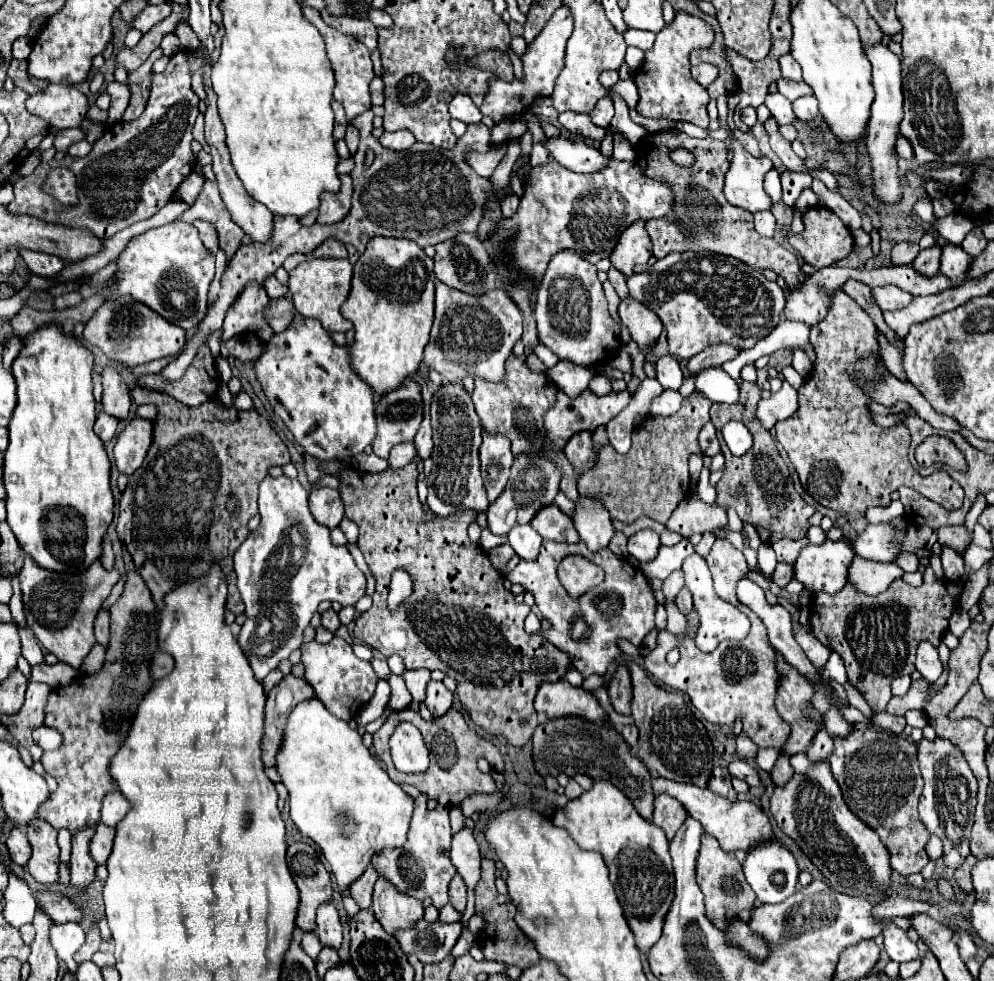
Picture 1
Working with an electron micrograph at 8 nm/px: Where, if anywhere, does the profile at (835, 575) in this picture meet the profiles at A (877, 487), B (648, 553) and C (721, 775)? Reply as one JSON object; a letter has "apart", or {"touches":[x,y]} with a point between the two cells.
{"A":"apart","B":"apart","C":"apart"}

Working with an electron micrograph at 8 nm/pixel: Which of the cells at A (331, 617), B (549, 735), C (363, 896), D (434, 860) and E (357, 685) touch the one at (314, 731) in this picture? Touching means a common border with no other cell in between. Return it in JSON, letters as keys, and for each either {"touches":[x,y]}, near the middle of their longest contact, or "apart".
{"A":"apart","B":"apart","C":{"touches":[359,877]},"D":{"touches":[406,834]},"E":{"touches":[329,709]}}

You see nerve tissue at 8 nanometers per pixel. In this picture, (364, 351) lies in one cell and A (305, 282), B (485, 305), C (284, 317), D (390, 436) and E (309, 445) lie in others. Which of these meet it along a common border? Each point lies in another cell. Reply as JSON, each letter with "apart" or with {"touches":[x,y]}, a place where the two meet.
{"A":{"touches":[345,300]},"B":{"touches":[432,321]},"C":"apart","D":{"touches":[393,389]},"E":{"touches":[359,374]}}

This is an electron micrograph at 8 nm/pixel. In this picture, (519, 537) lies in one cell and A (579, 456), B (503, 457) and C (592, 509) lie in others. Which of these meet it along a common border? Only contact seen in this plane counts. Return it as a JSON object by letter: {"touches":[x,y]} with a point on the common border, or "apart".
{"A":"apart","B":"apart","C":"apart"}

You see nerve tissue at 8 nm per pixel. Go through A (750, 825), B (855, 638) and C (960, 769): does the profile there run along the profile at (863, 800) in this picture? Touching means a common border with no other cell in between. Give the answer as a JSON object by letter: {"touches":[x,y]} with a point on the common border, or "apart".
{"A":"apart","B":"apart","C":{"touches":[921,792]}}

